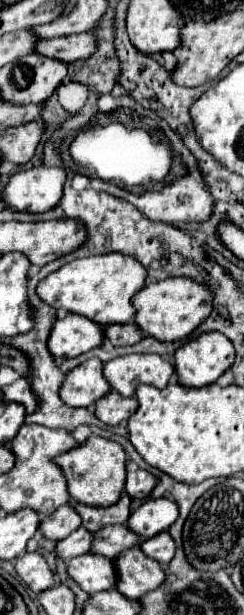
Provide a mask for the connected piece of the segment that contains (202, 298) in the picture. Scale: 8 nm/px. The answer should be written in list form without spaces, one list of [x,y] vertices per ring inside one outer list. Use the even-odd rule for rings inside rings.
[[[165,278],[153,282],[131,298],[135,308],[135,324],[159,342],[183,340],[203,322],[203,318],[207,318],[207,314],[211,314],[211,298],[213,294],[203,290],[199,282],[191,282],[191,278]]]

